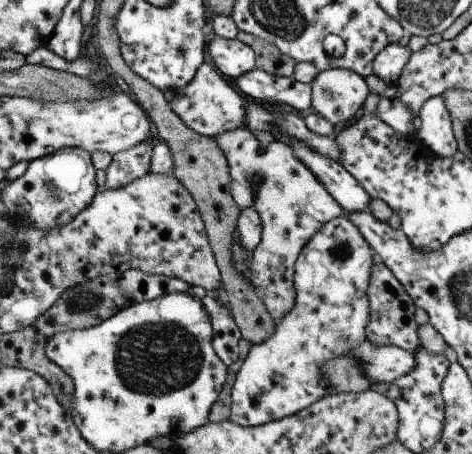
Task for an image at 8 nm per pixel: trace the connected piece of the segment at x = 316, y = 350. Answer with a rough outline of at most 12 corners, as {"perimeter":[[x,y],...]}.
{"perimeter":[[347,216],[294,265],[295,306],[252,344],[229,422],[295,415],[366,340],[378,261]]}

